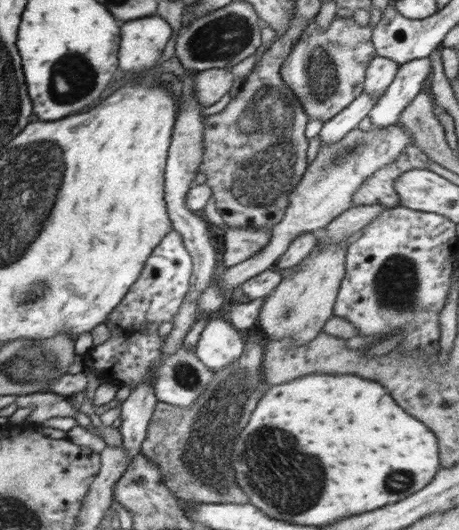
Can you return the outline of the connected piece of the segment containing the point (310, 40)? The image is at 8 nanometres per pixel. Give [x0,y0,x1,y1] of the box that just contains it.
[282,16,376,121]

